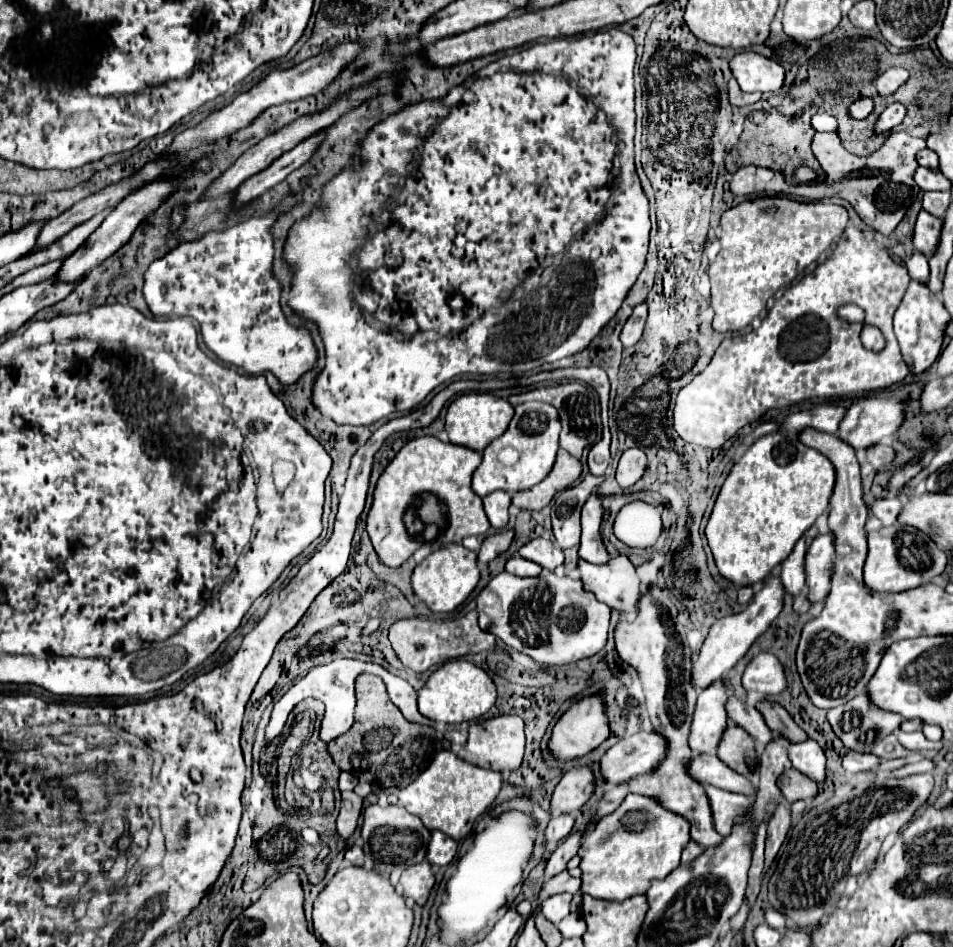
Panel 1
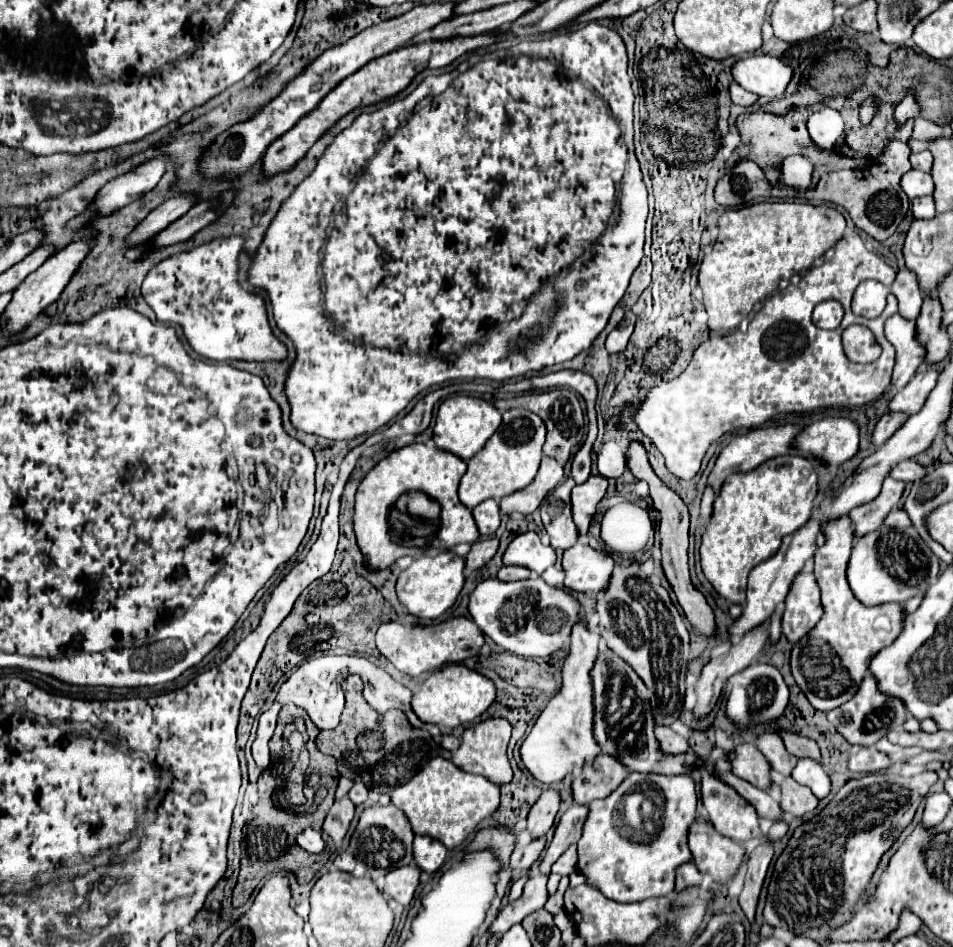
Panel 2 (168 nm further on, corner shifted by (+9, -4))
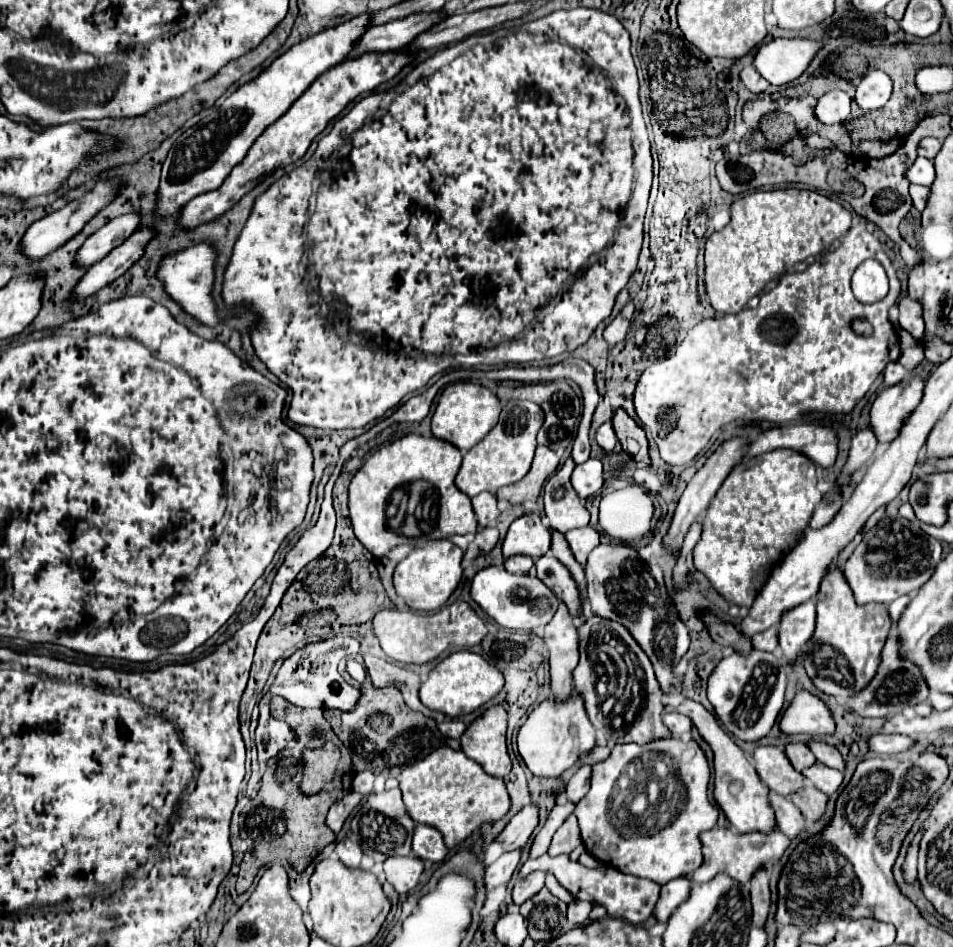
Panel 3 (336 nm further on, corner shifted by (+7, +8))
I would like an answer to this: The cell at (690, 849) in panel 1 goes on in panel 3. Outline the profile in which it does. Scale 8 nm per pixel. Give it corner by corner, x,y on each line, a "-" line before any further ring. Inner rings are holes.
682,876
682,878
670,880
668,884
664,884
662,892
660,892
660,900
654,910
658,922
666,922
670,918
670,914
674,914
674,910
682,904
682,900
686,900
690,896
690,890
692,890
690,876

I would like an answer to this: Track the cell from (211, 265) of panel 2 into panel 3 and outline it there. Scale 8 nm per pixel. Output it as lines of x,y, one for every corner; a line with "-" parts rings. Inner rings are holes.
198,242
194,246
188,246
184,250
172,252
158,264
156,276
164,284
164,292
192,318
196,318
200,324
208,328
216,328
224,320
218,318
216,300
212,296
214,290
214,262
218,258
218,250
210,246
210,242

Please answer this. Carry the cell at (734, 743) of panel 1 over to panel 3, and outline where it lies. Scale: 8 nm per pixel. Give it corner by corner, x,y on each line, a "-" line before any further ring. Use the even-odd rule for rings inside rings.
758,746
752,754
760,780
776,794
788,796
804,786
804,778
796,772
780,746

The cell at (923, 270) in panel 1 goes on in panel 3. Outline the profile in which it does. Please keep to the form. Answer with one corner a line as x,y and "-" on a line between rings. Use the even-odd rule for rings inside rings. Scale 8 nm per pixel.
902,296
898,308
900,308
900,328
908,330
914,338
920,338
924,334
922,304
914,302
910,296

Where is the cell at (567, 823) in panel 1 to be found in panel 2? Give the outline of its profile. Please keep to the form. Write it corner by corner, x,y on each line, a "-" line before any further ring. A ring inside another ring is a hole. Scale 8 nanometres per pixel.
518,832
516,836
516,844
514,844
514,852
510,858
510,868
512,868
512,880
520,878
522,874
526,874
526,870
538,860
540,852
544,848
544,838
530,838
528,832

